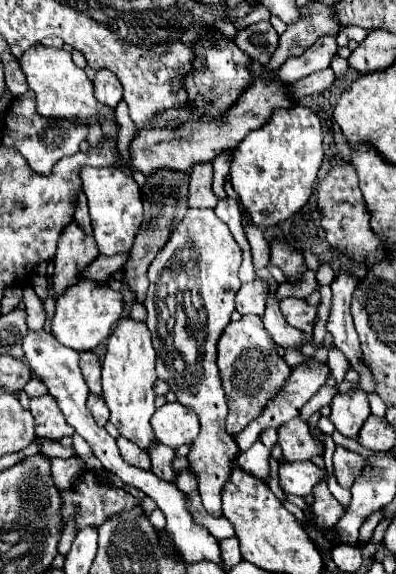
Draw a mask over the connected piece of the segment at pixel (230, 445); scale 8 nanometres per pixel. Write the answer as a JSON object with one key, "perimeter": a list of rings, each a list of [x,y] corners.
{"perimeter":[[[187,210],[181,222],[171,232],[169,242],[157,254],[157,258],[149,266],[149,290],[145,298],[147,308],[147,328],[153,336],[153,348],[157,352],[157,376],[169,384],[181,404],[191,406],[199,418],[199,436],[193,440],[189,452],[189,468],[195,472],[199,480],[199,494],[203,498],[203,506],[209,514],[221,516],[221,488],[227,482],[235,462],[237,444],[233,436],[225,430],[227,418],[227,402],[225,392],[219,378],[217,368],[217,340],[223,334],[225,326],[231,322],[231,314],[235,312],[235,294],[241,286],[239,282],[239,266],[241,266],[241,248],[237,246],[233,234],[227,224],[221,222],[213,210]]]}

